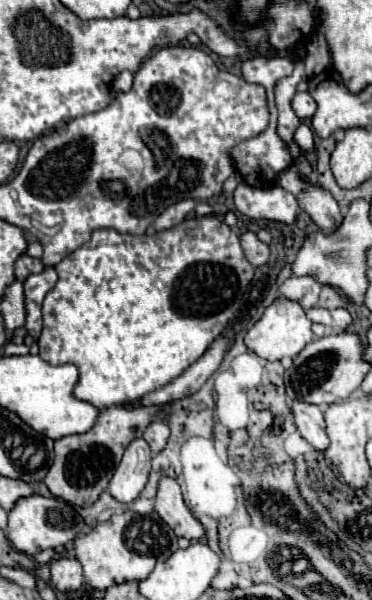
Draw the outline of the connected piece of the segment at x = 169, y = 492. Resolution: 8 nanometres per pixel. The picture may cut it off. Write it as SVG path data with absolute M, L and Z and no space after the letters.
M160 479L156 495L156 511L176 531L178 537L198 541L206 535L204 525L192 515L182 499L182 489L174 479Z

